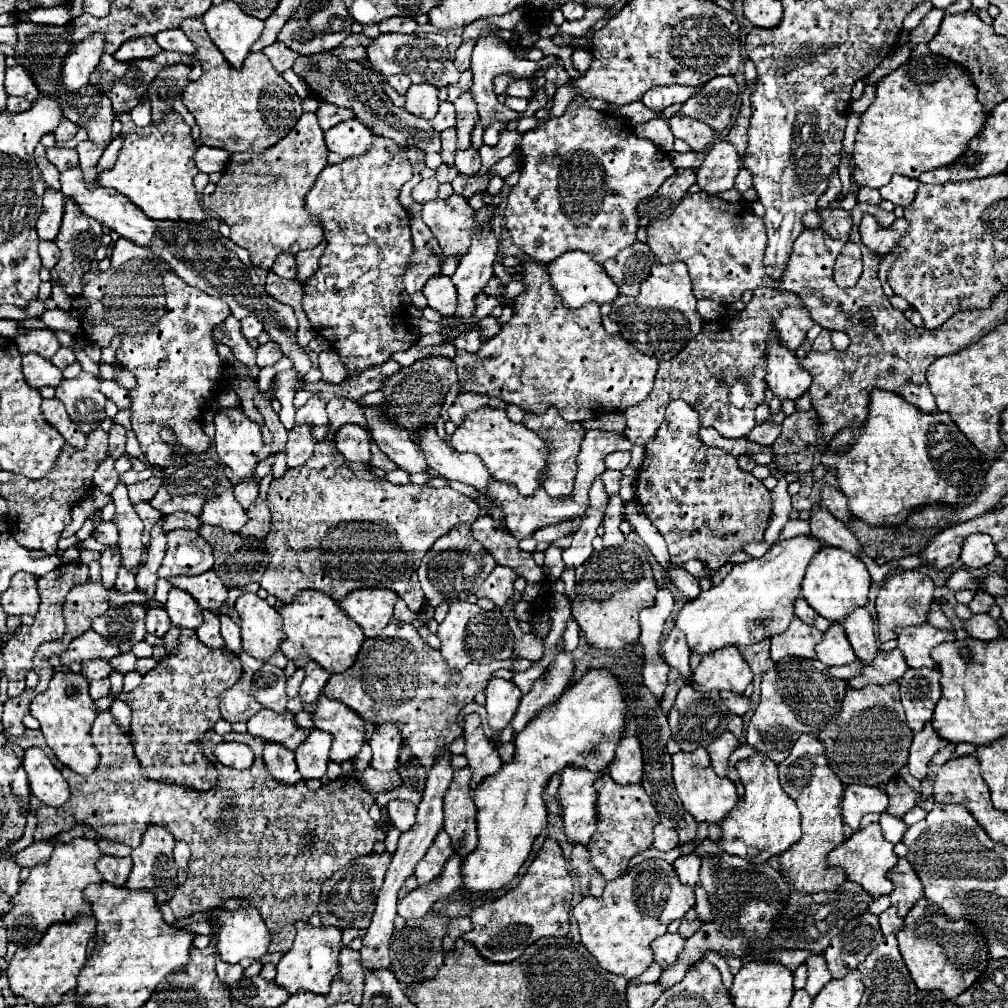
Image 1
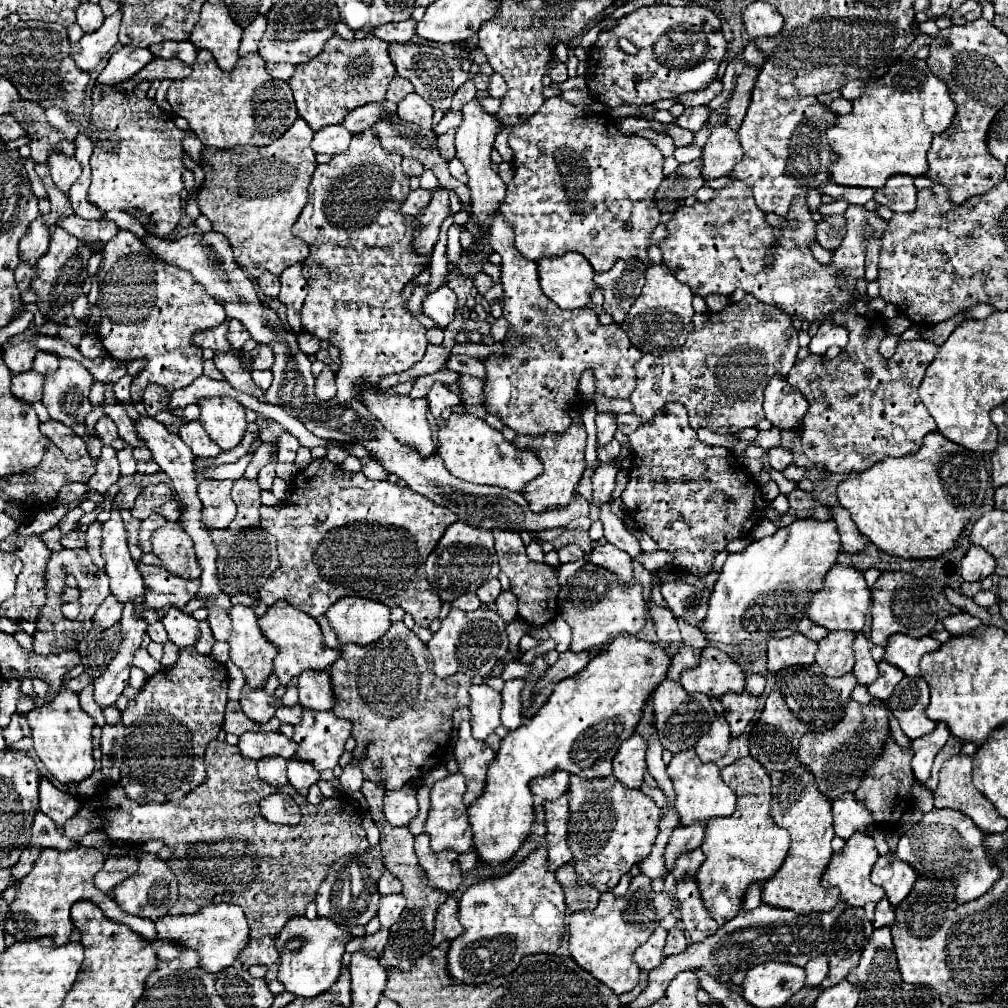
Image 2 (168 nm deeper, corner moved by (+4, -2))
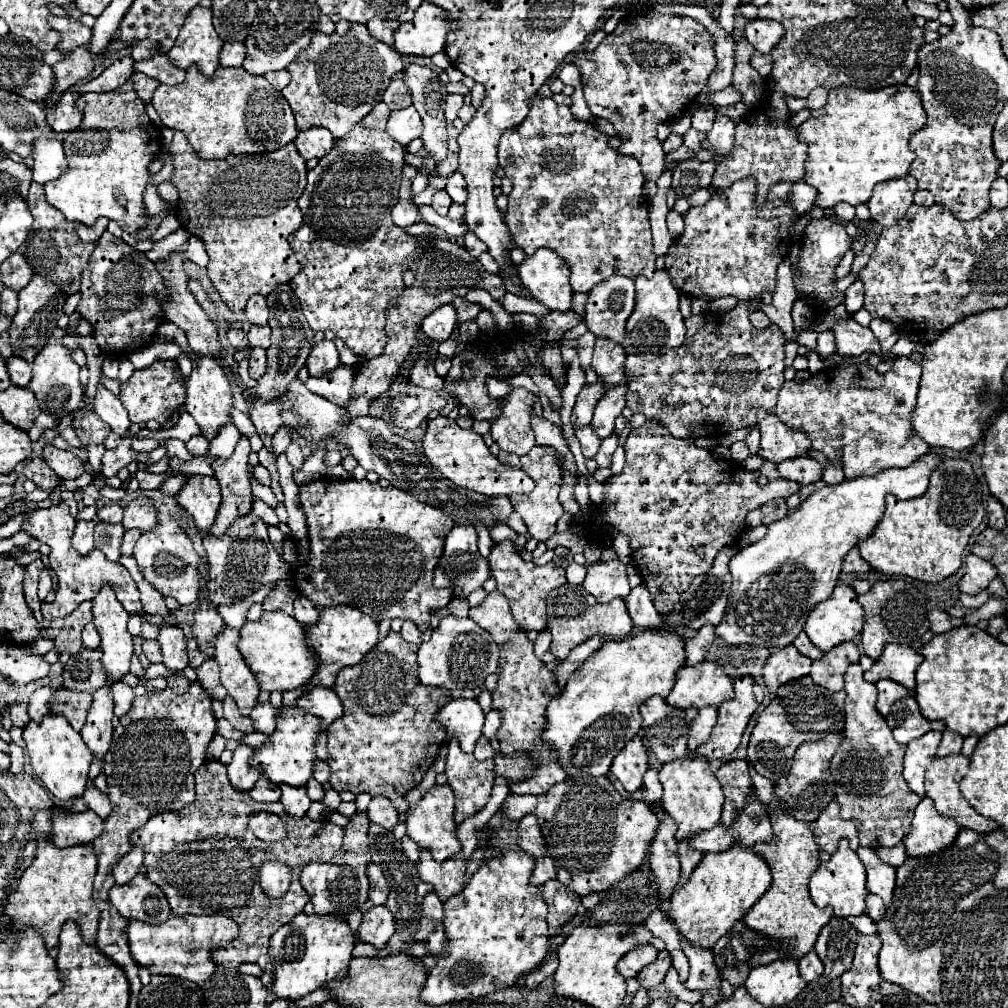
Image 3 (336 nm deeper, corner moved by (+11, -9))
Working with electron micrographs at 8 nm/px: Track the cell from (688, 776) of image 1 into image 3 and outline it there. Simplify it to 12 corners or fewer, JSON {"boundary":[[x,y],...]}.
{"boundary":[[705,757],[659,771],[677,839],[715,827],[723,791]]}

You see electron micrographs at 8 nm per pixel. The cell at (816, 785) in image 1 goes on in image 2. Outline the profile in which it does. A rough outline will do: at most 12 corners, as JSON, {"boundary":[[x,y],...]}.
{"boundary":[[804,764],[770,772],[772,816],[792,836],[762,902],[832,910],[832,802]]}

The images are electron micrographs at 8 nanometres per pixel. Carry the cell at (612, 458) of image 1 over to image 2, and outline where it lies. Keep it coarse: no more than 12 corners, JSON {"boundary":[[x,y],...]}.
{"boundary":[[612,440],[598,448],[600,464],[610,464],[620,456],[620,442]]}

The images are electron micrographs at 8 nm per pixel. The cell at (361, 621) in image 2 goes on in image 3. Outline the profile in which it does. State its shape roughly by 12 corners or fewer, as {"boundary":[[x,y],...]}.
{"boundary":[[349,605],[319,609],[305,627],[317,671],[333,689],[337,673],[377,645],[375,619]]}

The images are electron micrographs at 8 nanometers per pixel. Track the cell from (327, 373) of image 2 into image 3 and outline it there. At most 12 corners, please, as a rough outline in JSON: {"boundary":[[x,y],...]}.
{"boundary":[[323,339],[311,347],[305,363],[309,375],[339,365],[335,343]]}

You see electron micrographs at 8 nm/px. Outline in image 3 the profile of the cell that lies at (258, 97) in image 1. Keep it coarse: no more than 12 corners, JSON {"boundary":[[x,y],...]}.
{"boundary":[[187,69],[153,107],[201,159],[295,141],[265,77]]}

